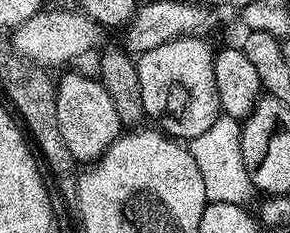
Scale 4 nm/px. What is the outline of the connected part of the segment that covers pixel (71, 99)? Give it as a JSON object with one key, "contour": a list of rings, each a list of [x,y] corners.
{"contour":[[[67,74],[61,80],[59,78],[56,102],[61,135],[64,136],[76,163],[90,164],[102,158],[107,147],[112,146],[116,138],[120,137],[121,123],[117,118],[117,108],[113,108],[113,100],[109,100],[109,92],[98,77]]]}

